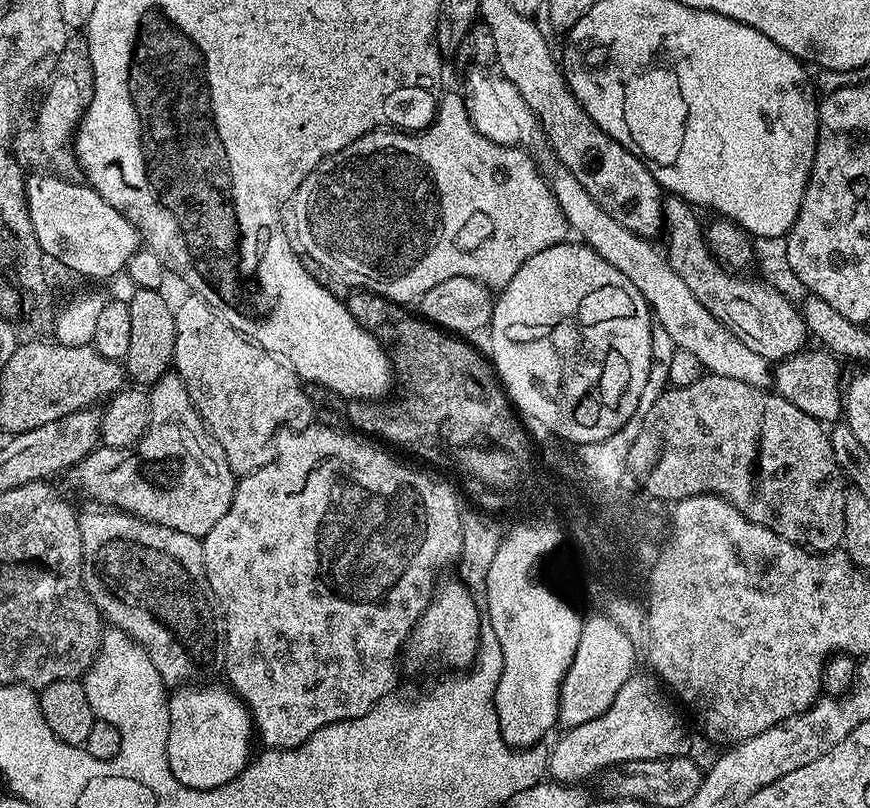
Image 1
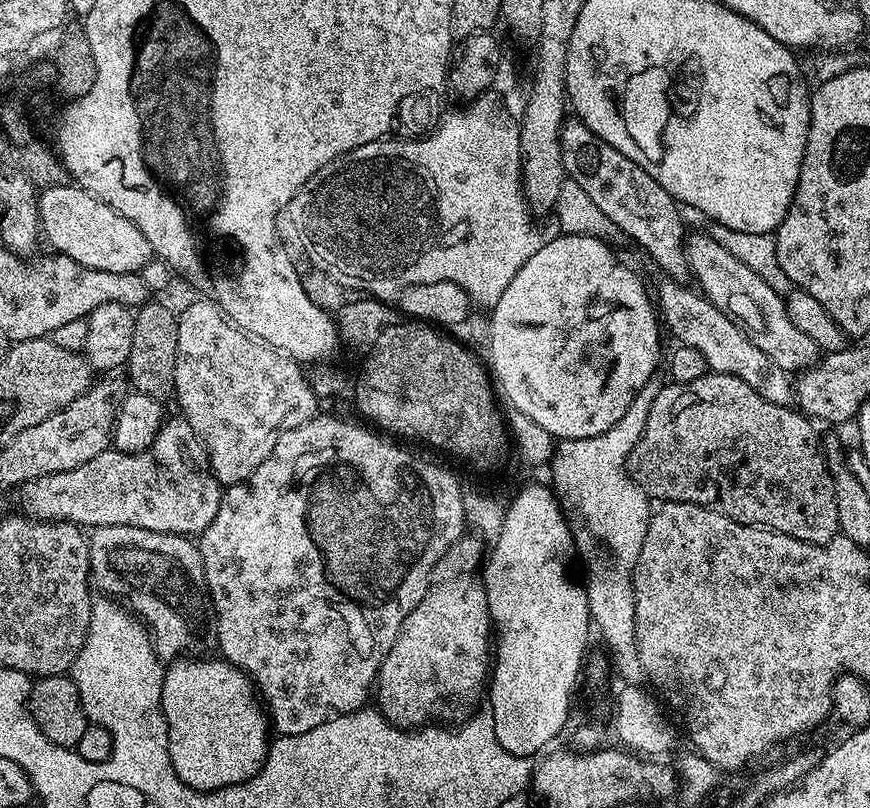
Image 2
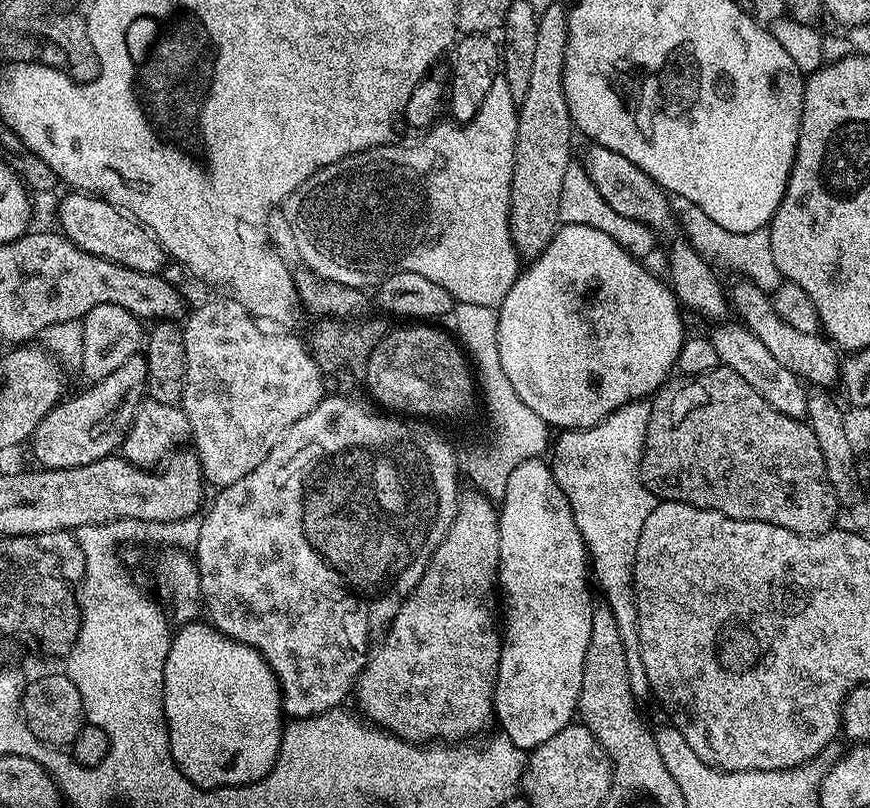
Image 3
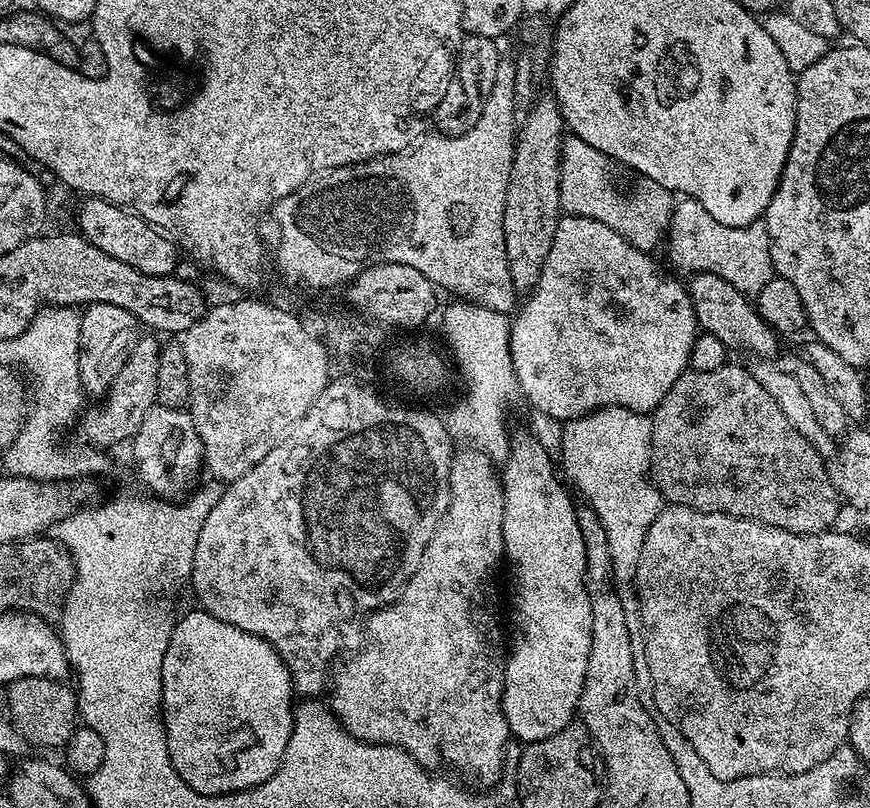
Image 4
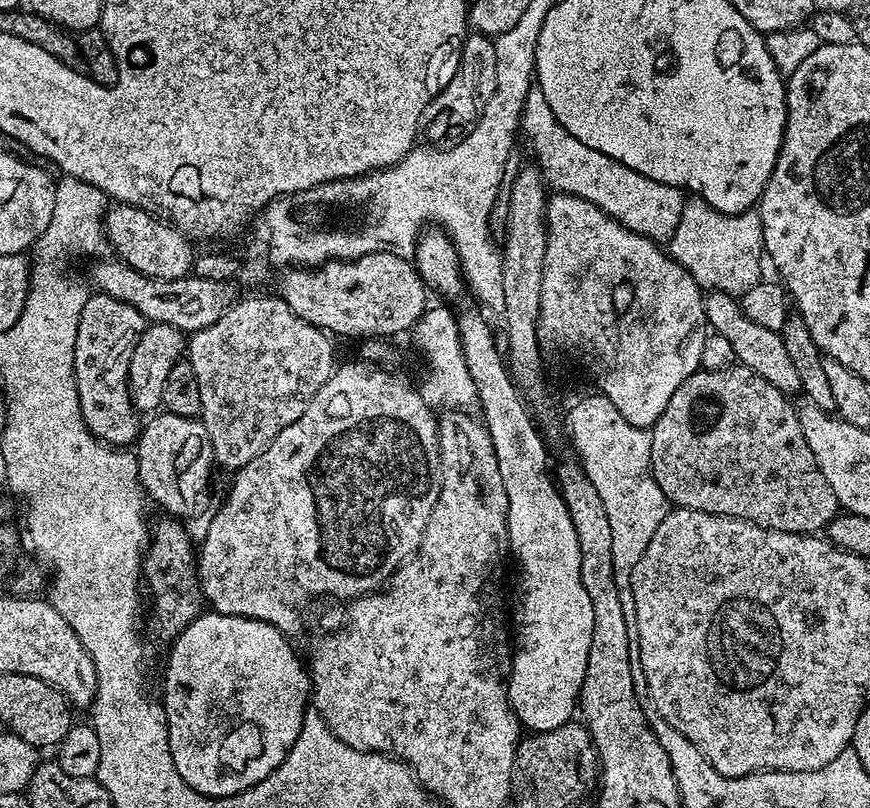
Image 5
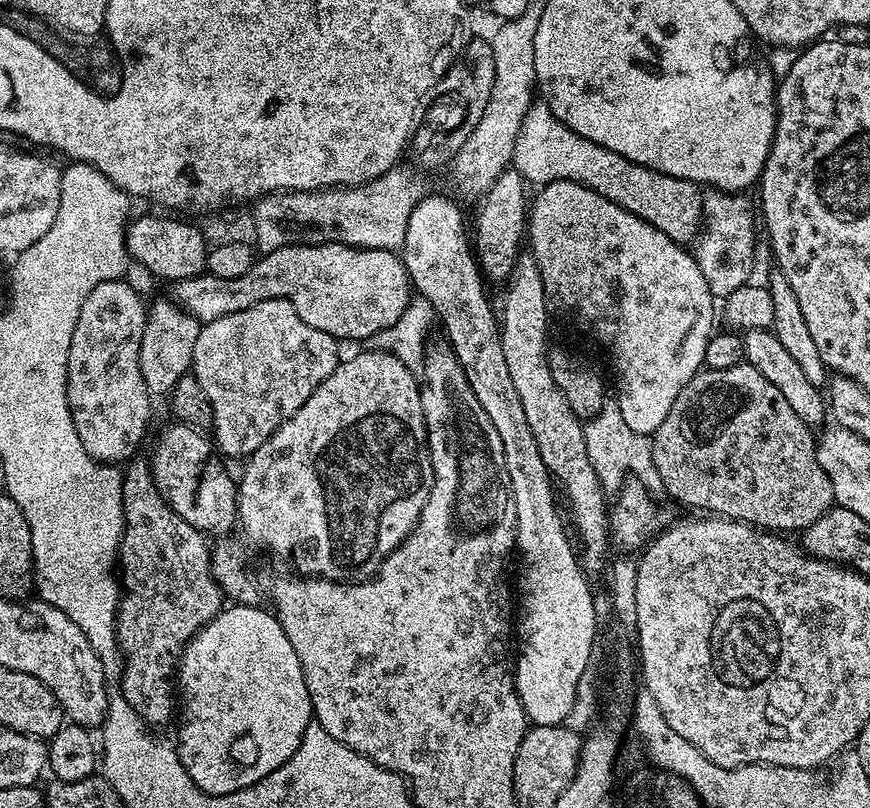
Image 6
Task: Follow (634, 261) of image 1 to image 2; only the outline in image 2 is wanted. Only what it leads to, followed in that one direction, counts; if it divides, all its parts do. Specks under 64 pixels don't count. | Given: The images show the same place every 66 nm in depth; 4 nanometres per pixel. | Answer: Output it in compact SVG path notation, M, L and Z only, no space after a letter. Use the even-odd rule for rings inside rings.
M670 279L663 281L660 288L660 300L658 296L658 312L662 317L662 324L665 329L672 331L676 342L686 346L694 346L706 357L709 369L722 374L730 374L734 378L742 378L750 390L758 390L766 402L775 404L791 405L794 400L794 380L778 362L770 362L731 316L727 316L718 306L710 303L695 287L687 288L689 285L684 282L677 282Z

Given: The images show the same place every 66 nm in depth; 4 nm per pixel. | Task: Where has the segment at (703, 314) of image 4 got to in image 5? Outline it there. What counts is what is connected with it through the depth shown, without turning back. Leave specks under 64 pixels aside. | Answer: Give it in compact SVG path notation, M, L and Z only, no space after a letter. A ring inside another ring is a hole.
M709 291L704 297L704 313L708 319L709 329L722 334L722 338L730 341L737 361L745 368L754 370L754 374L762 374L762 378L766 378L766 382L770 382L770 386L774 386L780 392L800 392L798 370L794 370L794 362L790 362L786 342L782 342L779 332L766 330L766 326L758 326L758 322L750 322L750 318L746 318L746 314L740 309L737 297L725 292Z

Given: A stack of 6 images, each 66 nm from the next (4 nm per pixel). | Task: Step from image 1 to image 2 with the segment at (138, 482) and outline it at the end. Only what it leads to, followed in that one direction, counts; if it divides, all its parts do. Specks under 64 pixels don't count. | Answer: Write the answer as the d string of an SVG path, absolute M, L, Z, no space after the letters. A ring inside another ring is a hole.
M176 414L173 420L172 417L165 419L146 450L103 452L98 454L98 458L90 458L90 462L82 462L82 466L74 470L62 470L58 474L34 478L20 485L18 494L19 511L33 520L65 520L67 524L83 526L88 530L102 526L138 526L142 530L191 537L204 532L206 526L214 522L214 514L218 514L220 500L224 497L224 488L208 464L208 450L198 434L183 415Z

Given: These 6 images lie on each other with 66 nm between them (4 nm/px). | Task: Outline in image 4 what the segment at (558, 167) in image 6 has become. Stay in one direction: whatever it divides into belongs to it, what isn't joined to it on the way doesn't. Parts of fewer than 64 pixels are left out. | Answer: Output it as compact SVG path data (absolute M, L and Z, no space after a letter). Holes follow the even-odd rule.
M565 135L560 147L561 209L570 216L594 218L622 234L630 246L649 254L655 253L655 248L665 243L668 234L674 193L639 174L633 175L627 186L620 172L621 165L602 154L602 150L594 150L594 146L582 142L582 138Z

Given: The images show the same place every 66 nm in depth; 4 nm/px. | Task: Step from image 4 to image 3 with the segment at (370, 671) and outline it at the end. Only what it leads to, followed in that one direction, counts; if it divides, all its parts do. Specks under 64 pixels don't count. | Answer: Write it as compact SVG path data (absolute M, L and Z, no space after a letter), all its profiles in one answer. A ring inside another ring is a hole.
M468 490L461 495L460 503L456 510L456 517L438 550L430 558L418 586L408 595L406 602L398 610L383 633L384 645L369 655L368 665L360 672L356 679L354 701L360 707L359 715L367 723L391 732L399 740L411 740L414 744L425 742L464 742L468 736L476 736L494 724L494 694L496 693L496 679L498 678L498 662L500 661L500 645L502 632L498 627L498 573L500 571L500 513L497 505L489 501L483 492Z

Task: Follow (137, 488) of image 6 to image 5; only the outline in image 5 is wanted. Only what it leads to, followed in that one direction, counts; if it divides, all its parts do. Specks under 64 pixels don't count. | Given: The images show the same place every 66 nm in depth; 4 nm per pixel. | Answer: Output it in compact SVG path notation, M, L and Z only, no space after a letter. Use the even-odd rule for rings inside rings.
M175 519L160 520L150 532L146 551L142 557L142 580L146 592L152 595L152 617L147 617L146 628L160 640L171 642L190 622L205 611L204 592L200 589L198 556L194 551L193 537Z

